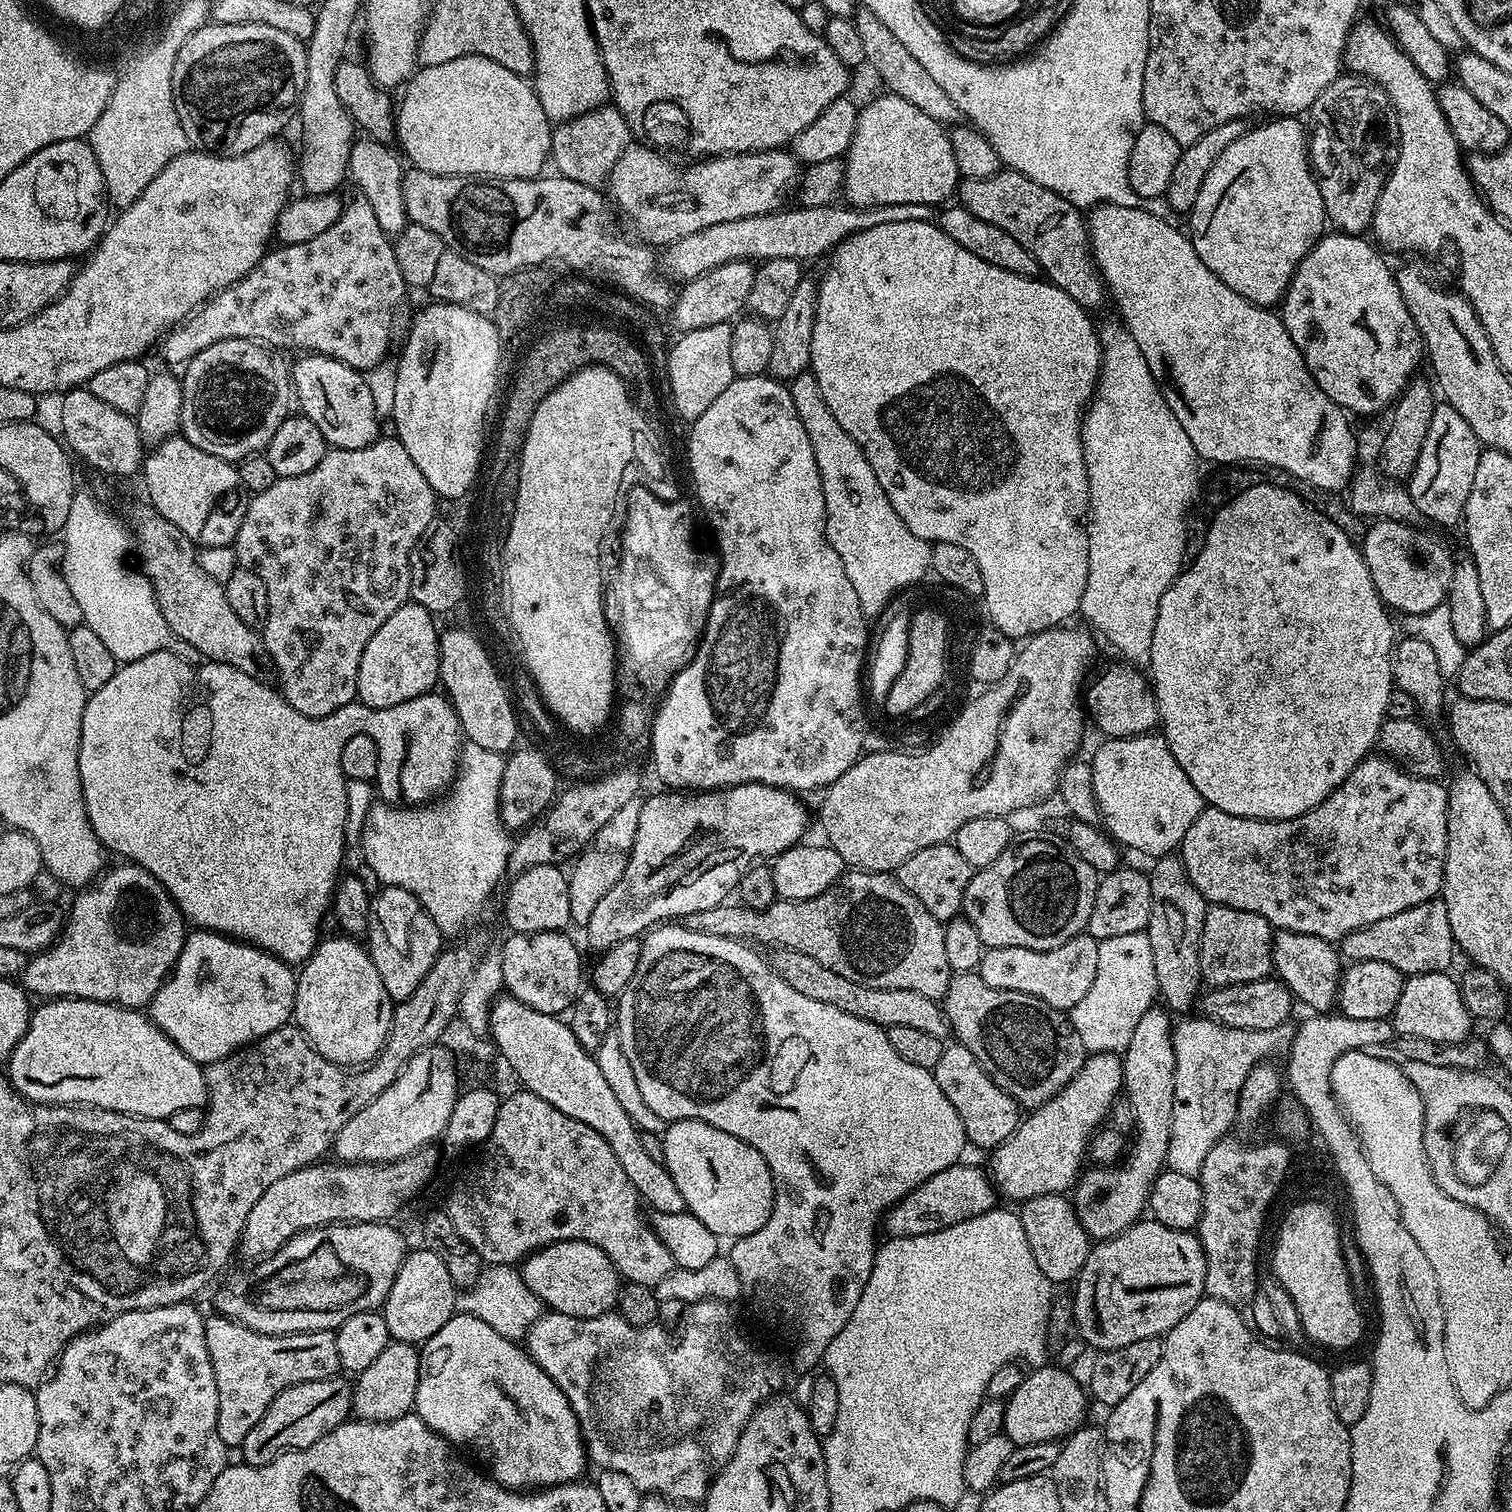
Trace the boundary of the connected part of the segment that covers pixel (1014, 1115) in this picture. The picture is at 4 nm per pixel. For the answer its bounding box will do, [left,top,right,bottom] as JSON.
[934,1042,1022,1150]

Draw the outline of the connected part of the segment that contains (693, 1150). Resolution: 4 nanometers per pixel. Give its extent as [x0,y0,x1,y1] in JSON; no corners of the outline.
[663,1120,774,1238]

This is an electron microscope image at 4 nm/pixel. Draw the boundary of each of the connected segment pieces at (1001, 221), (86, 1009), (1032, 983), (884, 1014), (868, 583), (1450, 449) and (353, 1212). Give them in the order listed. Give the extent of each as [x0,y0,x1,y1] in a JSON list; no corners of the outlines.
[[958,170,1106,310],[6,998,210,1121],[978,934,1099,1010],[770,947,949,1041],[790,371,932,618],[1406,403,1482,525],[238,1146,440,1262]]

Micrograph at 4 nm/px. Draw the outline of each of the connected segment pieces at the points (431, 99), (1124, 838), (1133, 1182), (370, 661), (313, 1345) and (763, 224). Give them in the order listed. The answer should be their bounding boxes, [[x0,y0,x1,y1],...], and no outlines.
[[395,56,554,180],[1090,735,1206,858],[1070,1007,1176,1241],[356,602,440,708],[204,1315,341,1450],[663,203,936,282]]

